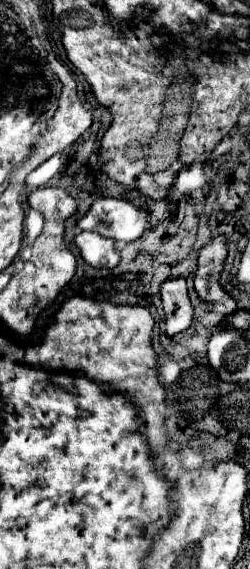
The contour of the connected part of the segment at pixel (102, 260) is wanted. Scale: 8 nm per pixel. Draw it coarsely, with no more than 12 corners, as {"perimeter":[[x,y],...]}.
{"perimeter":[[98,233],[76,237],[82,259],[92,267],[114,269],[116,243]]}

